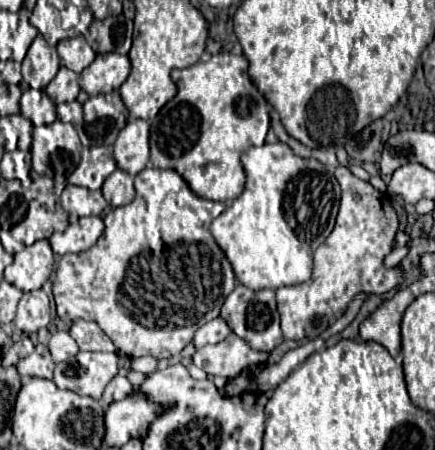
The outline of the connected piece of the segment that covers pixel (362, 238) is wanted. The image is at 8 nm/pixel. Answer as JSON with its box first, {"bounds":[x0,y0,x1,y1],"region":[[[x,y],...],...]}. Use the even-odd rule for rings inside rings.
{"bounds":[276,166,402,340],"region":[[[338,166],[334,176],[342,186],[340,212],[332,234],[314,252],[312,278],[304,284],[276,290],[282,334],[290,340],[316,338],[344,314],[354,294],[384,294],[402,282],[400,268],[384,268],[382,264],[384,256],[392,250],[398,232],[398,216],[388,196],[378,192],[370,182],[356,178],[346,166]]]}

